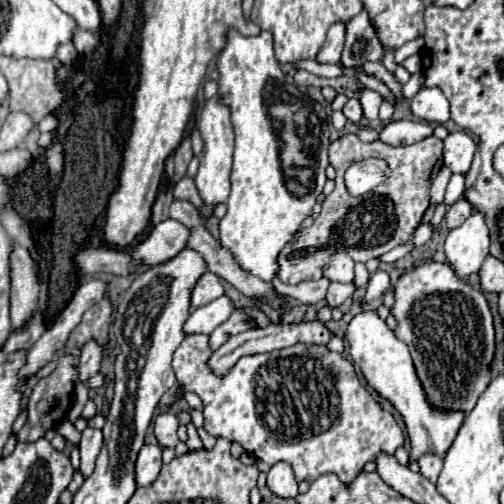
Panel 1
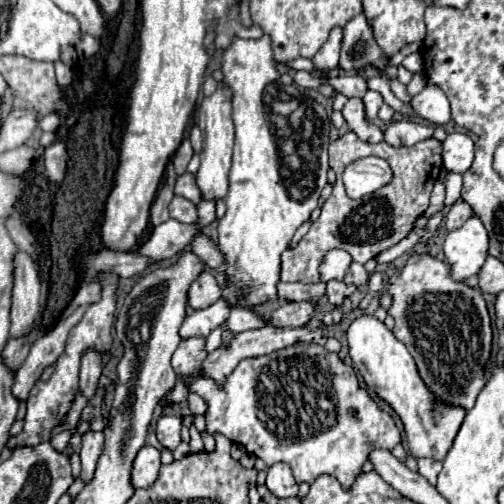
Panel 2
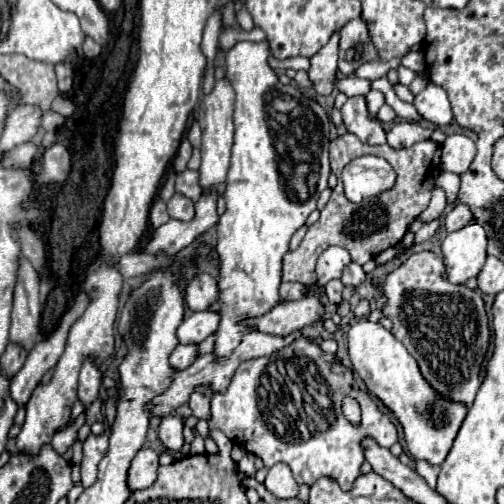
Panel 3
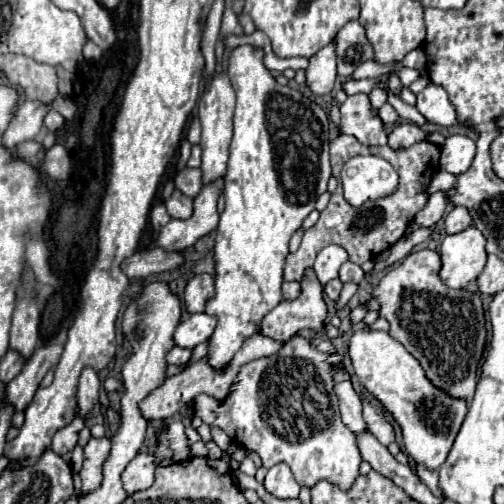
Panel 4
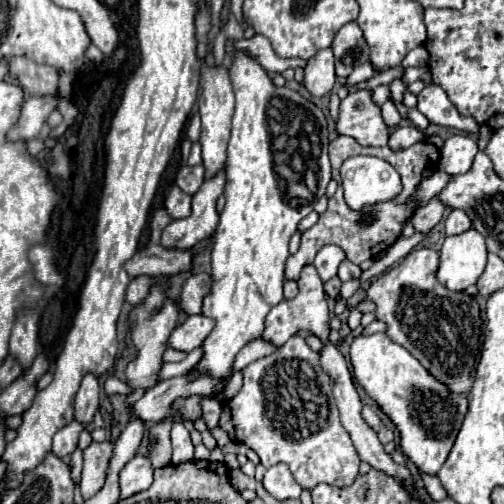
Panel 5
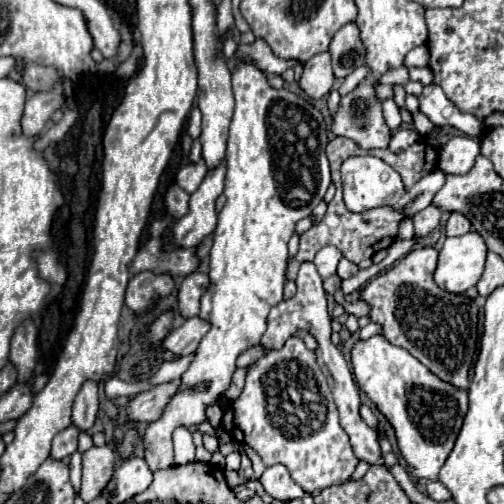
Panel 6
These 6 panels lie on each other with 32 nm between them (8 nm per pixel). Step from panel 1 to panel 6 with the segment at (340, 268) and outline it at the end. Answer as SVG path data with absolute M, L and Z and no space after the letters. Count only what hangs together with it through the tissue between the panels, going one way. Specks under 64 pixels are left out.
M324 246L316 258L314 258L314 264L320 272L322 278L328 278L332 274L336 274L336 268L338 268L338 262L344 258L344 254L338 250L338 248L332 248L332 246Z

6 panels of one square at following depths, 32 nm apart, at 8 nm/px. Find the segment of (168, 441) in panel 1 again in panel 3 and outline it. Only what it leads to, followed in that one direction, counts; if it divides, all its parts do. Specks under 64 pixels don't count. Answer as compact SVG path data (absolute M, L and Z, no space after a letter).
M164 416L162 420L160 420L160 428L158 428L158 438L160 438L160 442L168 448L168 450L178 450L180 446L182 446L182 442L184 442L184 438L182 438L182 428L184 428L184 424L182 424L182 418L178 418L178 416Z

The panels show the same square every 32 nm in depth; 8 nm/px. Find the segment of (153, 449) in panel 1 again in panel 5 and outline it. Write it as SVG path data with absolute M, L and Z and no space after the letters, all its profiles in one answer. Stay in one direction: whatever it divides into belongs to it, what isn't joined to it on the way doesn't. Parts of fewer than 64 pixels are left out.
M146 454L134 456L120 472L122 498L148 490L152 486L152 474L154 474L154 468L152 464L148 464L148 456Z

